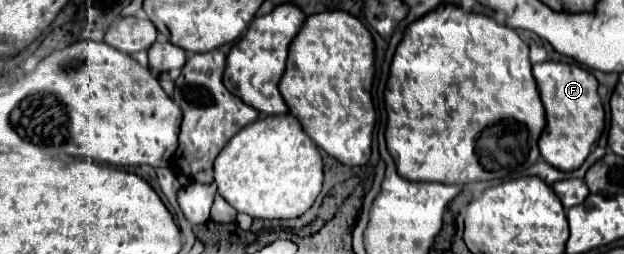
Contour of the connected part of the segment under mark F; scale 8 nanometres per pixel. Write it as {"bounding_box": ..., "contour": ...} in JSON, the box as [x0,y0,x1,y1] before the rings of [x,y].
{"bounding_box":[533,61,605,171],"contour":[[[557,61],[535,63],[533,77],[537,81],[541,101],[547,113],[547,125],[539,137],[541,157],[561,171],[579,169],[591,153],[591,145],[599,139],[605,125],[605,111],[597,93],[597,79],[579,65],[567,65]]]}

